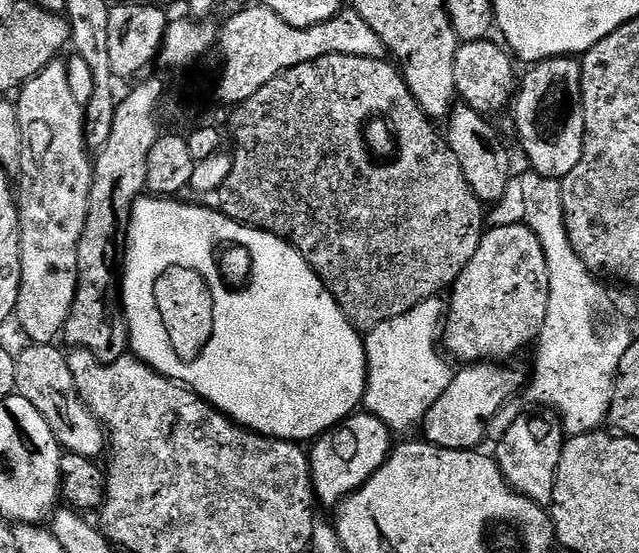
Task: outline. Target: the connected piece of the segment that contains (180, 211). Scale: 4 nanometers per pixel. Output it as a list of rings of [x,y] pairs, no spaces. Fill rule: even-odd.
[[[142,196],[133,206],[133,215],[129,218],[127,245],[123,250],[123,281],[119,286],[119,298],[121,294],[122,300],[125,301],[123,317],[129,326],[128,349],[140,362],[146,362],[164,378],[193,390],[210,406],[226,414],[230,420],[246,430],[253,430],[265,438],[278,438],[284,442],[298,444],[320,438],[326,430],[331,430],[345,421],[362,405],[365,385],[369,379],[364,337],[359,333],[358,327],[341,311],[341,305],[321,283],[321,277],[309,267],[308,260],[292,243],[265,230],[236,222],[220,209],[192,206],[189,202],[181,201],[185,200],[178,200],[173,196]]]

